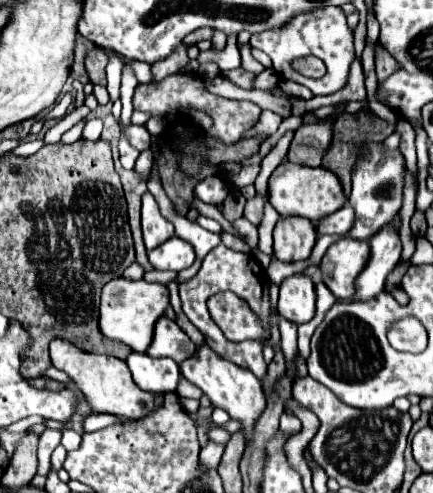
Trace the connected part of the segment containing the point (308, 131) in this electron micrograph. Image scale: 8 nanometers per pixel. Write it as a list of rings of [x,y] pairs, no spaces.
[[[324,122],[300,126],[294,134],[286,160],[294,164],[320,166],[324,150],[328,148],[328,138],[332,138],[332,134],[328,134],[328,126],[324,126]]]

